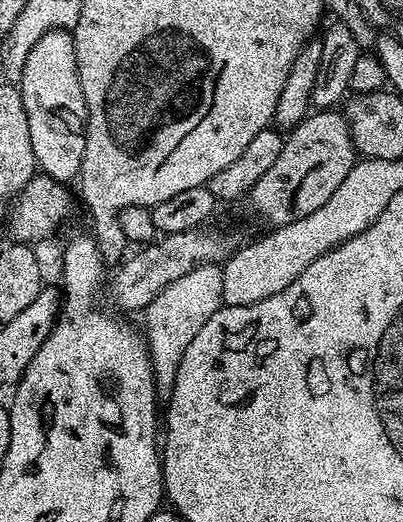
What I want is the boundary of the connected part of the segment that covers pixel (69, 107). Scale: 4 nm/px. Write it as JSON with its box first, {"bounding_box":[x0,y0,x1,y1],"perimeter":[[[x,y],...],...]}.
{"bounding_box":[19,30,87,184],"perimeter":[[[68,30],[49,31],[35,42],[34,48],[27,56],[19,88],[26,107],[31,147],[34,149],[36,166],[52,179],[68,184],[72,175],[74,178],[80,176],[81,173],[81,162],[85,152],[85,124],[87,122],[85,98],[79,81],[79,69],[75,57],[75,45],[72,34]]]}

